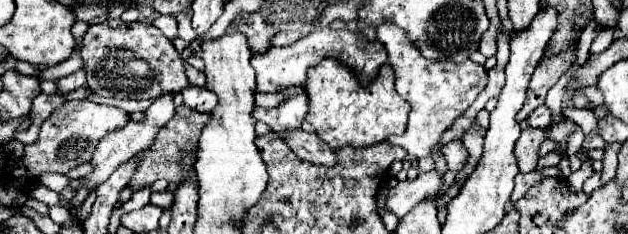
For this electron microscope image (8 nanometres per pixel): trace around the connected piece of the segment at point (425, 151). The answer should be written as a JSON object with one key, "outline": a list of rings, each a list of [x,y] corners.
{"outline":[[[382,24],[378,28],[378,40],[388,50],[388,64],[396,72],[396,90],[398,94],[410,102],[410,116],[408,126],[402,136],[390,136],[392,144],[402,146],[408,155],[417,159],[434,158],[434,170],[442,176],[448,172],[448,164],[442,152],[436,152],[436,146],[442,140],[442,134],[460,118],[476,100],[476,96],[488,84],[488,72],[484,66],[466,60],[462,64],[454,64],[448,60],[426,60],[420,52],[406,40],[406,34],[394,24]]]}

